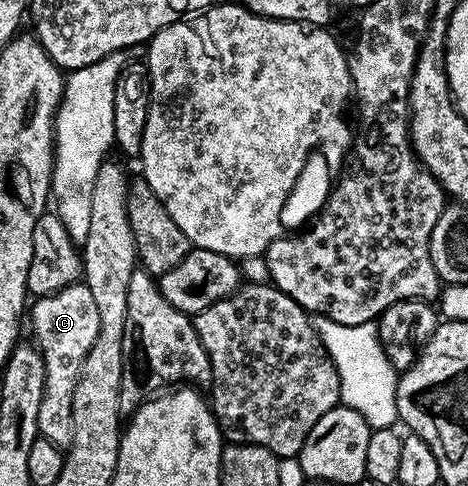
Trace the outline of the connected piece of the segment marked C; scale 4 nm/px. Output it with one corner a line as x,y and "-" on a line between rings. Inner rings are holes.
78,283
63,287
46,297
36,298
31,305
31,317
32,313
32,340
41,350
45,364
43,403
39,403
40,438
49,440
65,451
73,442
71,407
77,380
95,339
99,339
99,307
95,307
95,298
88,287

